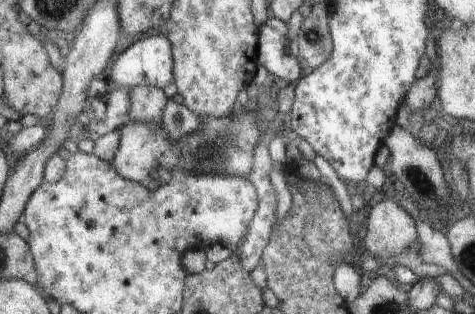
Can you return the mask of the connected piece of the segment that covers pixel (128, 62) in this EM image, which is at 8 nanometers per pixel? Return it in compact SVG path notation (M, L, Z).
M164 35L148 36L143 40L128 46L118 57L113 57L110 63L110 76L107 81L113 88L129 88L135 86L157 86L164 88L173 82L172 47Z

